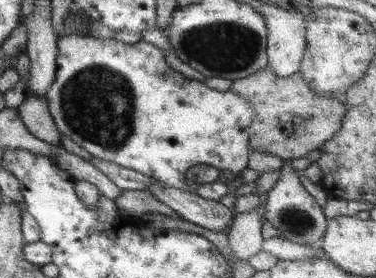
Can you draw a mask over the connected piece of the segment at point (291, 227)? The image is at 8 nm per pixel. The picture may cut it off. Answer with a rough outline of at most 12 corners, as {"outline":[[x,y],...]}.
{"outline":[[283,160],[263,217],[293,243],[321,242],[328,219]]}

